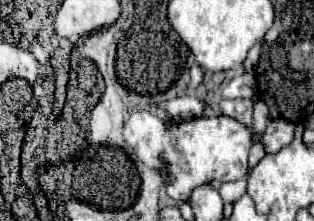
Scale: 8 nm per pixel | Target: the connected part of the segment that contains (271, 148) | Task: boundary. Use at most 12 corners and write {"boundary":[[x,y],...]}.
{"boundary":[[274,119],[262,133],[266,153],[292,143],[294,125]]}

